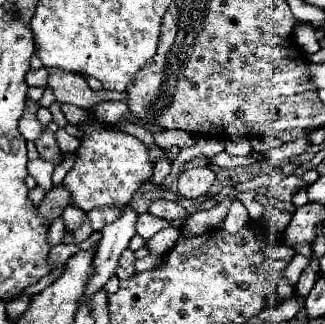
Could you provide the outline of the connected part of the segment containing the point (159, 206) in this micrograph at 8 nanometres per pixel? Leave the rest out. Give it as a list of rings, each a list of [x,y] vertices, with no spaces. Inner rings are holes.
[[[157,199],[151,207],[149,207],[149,213],[155,215],[155,217],[161,217],[161,219],[177,219],[177,217],[185,217],[185,209],[173,201],[167,201],[167,199]]]

